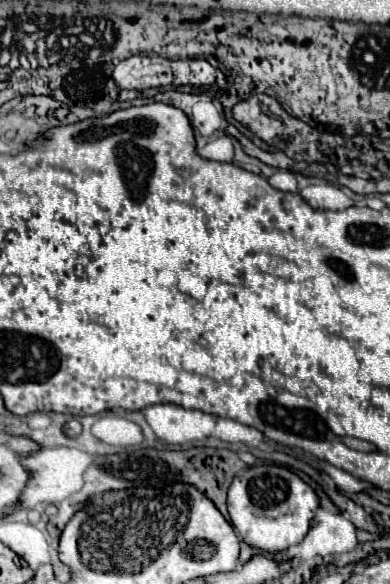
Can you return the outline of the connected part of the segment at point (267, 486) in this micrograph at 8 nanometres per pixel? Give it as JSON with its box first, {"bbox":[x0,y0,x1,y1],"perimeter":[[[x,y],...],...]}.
{"bbox":[227,464,319,552],"perimeter":[[[257,464],[235,476],[229,488],[227,508],[235,530],[247,544],[263,552],[279,552],[299,544],[307,536],[315,510],[319,508],[319,498],[315,490],[291,470],[275,464]]]}

